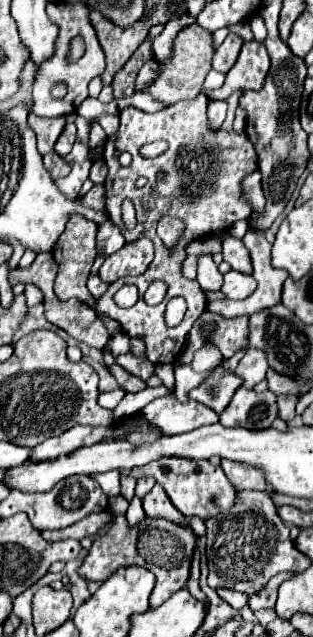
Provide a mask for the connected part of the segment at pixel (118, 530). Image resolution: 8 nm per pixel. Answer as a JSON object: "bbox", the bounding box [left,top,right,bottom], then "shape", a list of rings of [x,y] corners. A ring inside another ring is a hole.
{"bbox":[80,514,196,610],"shape":[[[112,514],[112,520],[112,528],[106,534],[96,536],[84,564],[80,566],[80,574],[88,580],[108,580],[118,568],[144,566],[152,574],[156,574],[156,586],[150,594],[150,610],[154,610],[164,604],[174,592],[184,588],[190,572],[190,554],[196,546],[196,536],[188,526],[174,526],[172,522],[166,522],[162,518],[146,518],[134,528],[126,524],[124,516]]]}

